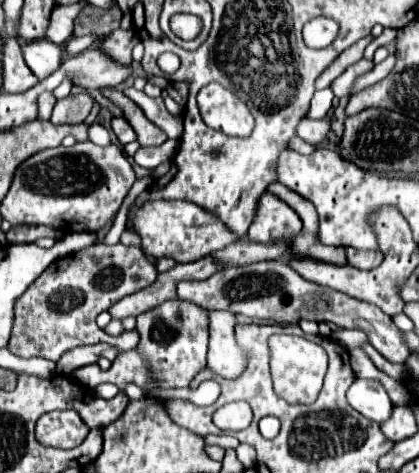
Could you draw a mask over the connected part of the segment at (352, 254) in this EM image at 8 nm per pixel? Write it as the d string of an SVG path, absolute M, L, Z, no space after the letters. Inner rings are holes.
M354 247L346 249L346 257L350 265L356 265L358 269L374 269L384 259L380 251L360 251Z

